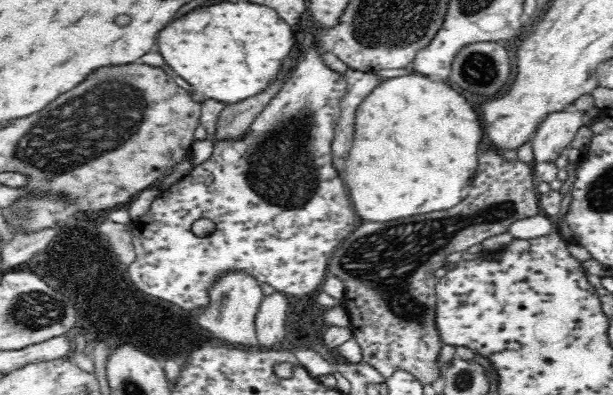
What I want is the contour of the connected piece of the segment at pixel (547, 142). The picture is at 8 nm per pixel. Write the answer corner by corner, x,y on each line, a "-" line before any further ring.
564,110
544,117
532,136
535,162
556,161
585,122
585,113
580,111
570,113

